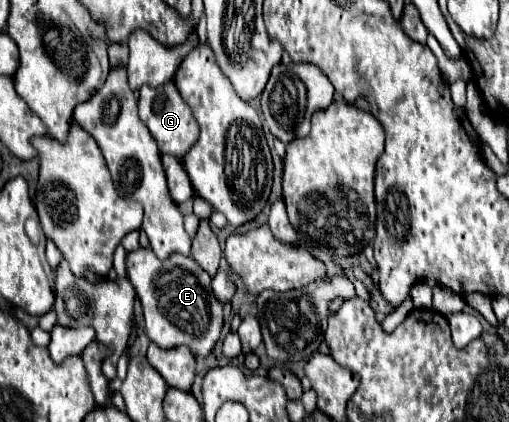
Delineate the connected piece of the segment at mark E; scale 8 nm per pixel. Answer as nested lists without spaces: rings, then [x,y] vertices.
[[[138,249],[126,255],[126,271],[128,279],[136,289],[136,295],[142,303],[144,317],[146,317],[146,335],[150,341],[160,345],[162,349],[172,349],[178,345],[186,345],[194,355],[208,355],[222,331],[222,307],[212,295],[210,275],[190,257],[184,255],[170,255],[168,259],[158,259],[152,249]]]

